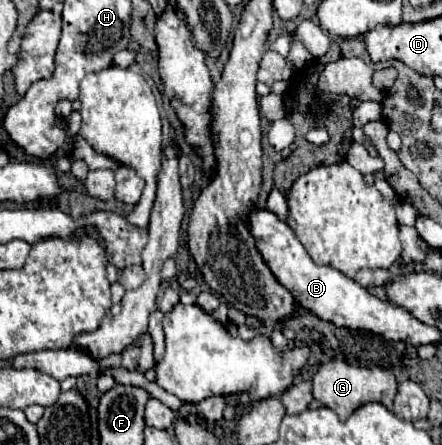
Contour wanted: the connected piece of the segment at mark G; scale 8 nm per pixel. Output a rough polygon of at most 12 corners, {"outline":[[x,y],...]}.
{"outline":[[321,364],[313,398],[347,420],[359,404],[393,408],[397,380],[385,368]]}

